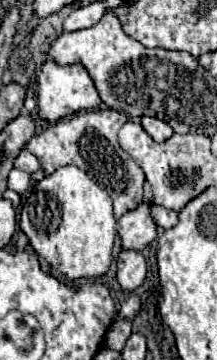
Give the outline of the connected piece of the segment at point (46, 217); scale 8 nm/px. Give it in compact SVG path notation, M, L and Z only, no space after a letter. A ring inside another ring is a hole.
M62 166L34 184L20 212L20 228L28 236L34 252L44 256L56 270L60 270L72 280L104 276L112 264L112 246L116 238L116 218L112 214L112 200L108 192L102 190L94 180L90 180L86 172L82 172L78 166Z

